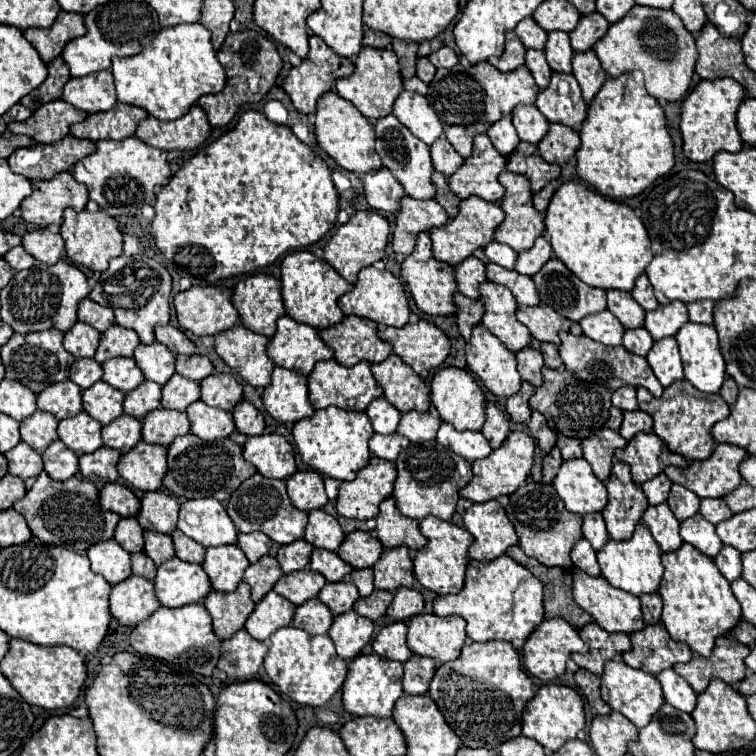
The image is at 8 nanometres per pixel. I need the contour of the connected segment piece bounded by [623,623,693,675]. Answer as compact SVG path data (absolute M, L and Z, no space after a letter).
M647 625L643 631L629 635L633 649L623 655L623 661L635 669L657 675L663 669L673 667L675 663L687 663L693 657L693 651L683 641L673 641L667 629L657 625Z

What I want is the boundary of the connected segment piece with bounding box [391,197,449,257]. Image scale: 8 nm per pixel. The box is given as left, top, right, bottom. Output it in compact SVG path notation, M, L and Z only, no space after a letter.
M413 197L401 199L401 211L397 213L395 233L393 233L393 251L399 255L411 255L415 249L415 239L419 233L429 233L435 227L441 227L449 221L449 215L435 201L419 201Z

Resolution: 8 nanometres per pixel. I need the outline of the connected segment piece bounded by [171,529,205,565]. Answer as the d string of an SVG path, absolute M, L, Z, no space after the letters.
M179 529L173 531L173 543L175 543L175 551L177 551L177 557L181 561L187 561L187 563L203 563L205 559L205 547L199 545L197 541L193 541L191 537L183 535Z

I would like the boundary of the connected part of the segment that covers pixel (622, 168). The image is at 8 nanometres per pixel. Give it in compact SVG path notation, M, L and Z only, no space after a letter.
M633 71L625 73L617 79L609 77L597 97L589 105L589 115L579 131L581 135L581 147L577 151L577 175L595 187L601 195L611 199L629 199L635 195L641 195L647 187L651 187L659 177L667 175L675 165L675 153L673 153L673 141L667 133L665 113L655 97L651 97L645 89L643 73Z

